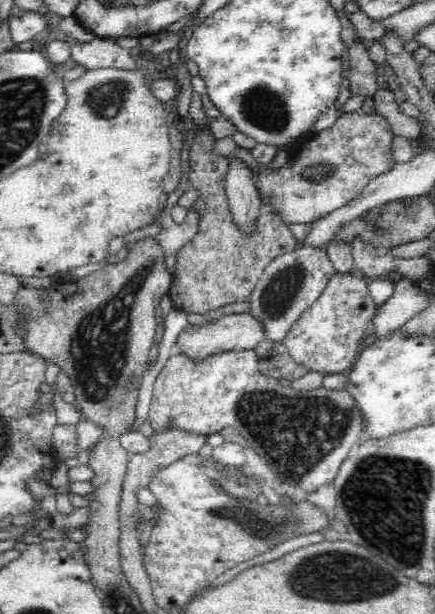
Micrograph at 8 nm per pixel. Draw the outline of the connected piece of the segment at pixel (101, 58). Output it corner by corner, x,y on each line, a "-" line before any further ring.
94,35
92,41
75,41
71,58
86,70
98,68
137,69
128,49
118,46
111,38

